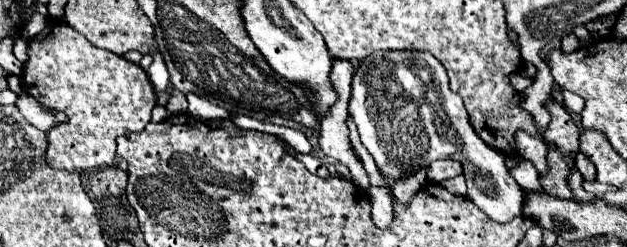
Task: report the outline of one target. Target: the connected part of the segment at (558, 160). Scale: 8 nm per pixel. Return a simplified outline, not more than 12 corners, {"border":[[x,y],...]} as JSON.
{"border":[[547,145],[547,167],[539,181],[547,193],[571,199],[569,175],[575,153]]}

